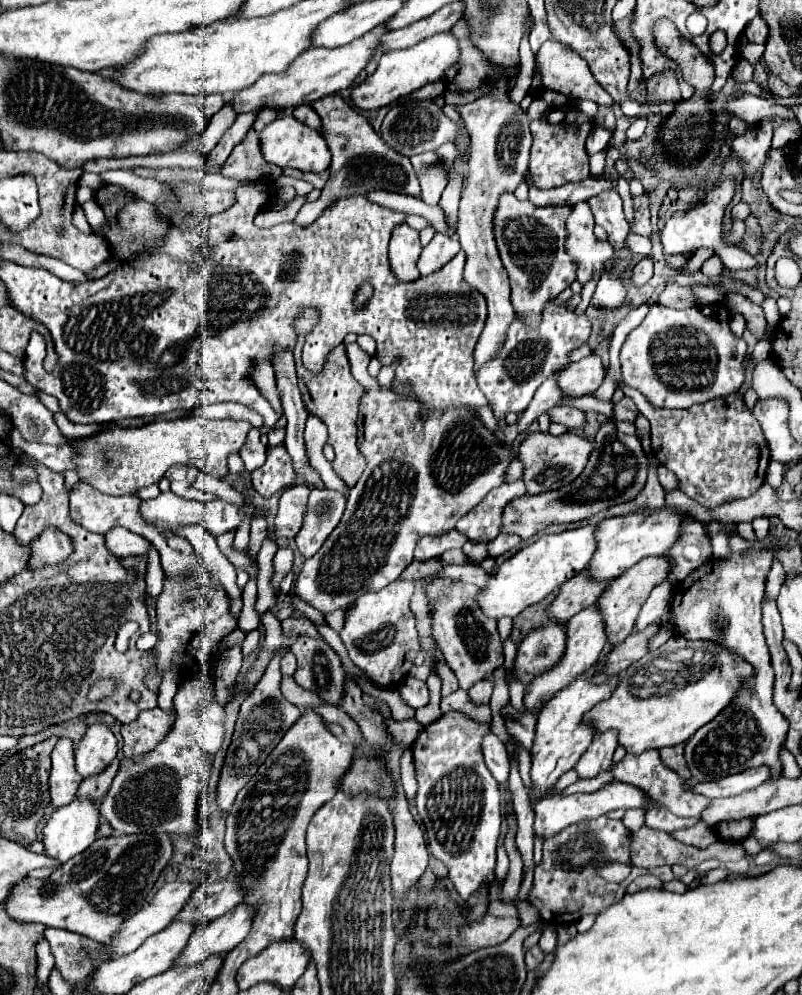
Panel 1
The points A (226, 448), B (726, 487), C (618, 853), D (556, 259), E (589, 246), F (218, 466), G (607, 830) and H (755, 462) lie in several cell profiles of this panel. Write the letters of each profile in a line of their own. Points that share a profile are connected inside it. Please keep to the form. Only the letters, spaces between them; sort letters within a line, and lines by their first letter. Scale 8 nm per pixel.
A F
B H
C G
D
E

